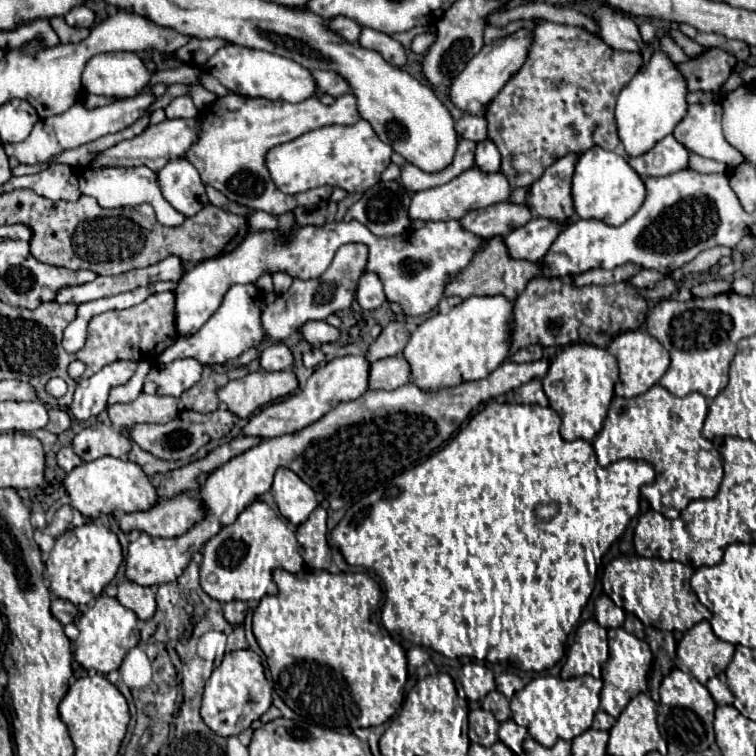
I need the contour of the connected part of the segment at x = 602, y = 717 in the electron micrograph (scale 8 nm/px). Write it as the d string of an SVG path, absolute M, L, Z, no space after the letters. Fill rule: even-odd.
M598 711L596 717L594 717L594 727L596 729L602 729L602 731L608 731L614 723L616 723L616 719L610 717L606 711Z

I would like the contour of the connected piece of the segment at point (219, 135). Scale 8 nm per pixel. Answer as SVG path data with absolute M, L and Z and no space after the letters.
M346 93L336 99L334 105L326 107L316 97L308 97L300 103L286 103L286 101L268 101L268 99L242 99L238 95L226 95L216 99L210 109L200 115L200 137L192 143L192 149L184 153L184 159L192 163L204 185L214 187L230 201L248 205L252 209L260 209L272 215L288 213L300 205L310 207L318 205L320 201L328 201L332 187L316 187L304 193L286 195L280 193L278 187L272 183L264 157L266 151L300 137L306 131L324 127L324 125L352 125L360 119L356 109L356 99L352 93Z

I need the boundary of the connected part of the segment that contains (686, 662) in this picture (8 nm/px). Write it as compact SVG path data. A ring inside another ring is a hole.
M700 621L684 633L682 641L677 643L676 655L677 668L706 685L708 679L728 667L734 655L734 645L720 641L712 633L708 621Z

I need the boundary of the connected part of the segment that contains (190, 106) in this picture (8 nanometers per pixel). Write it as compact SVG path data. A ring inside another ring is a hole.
M176 97L166 107L166 113L168 113L168 119L174 119L174 117L196 117L198 109L194 107L194 103L192 103L190 97Z

